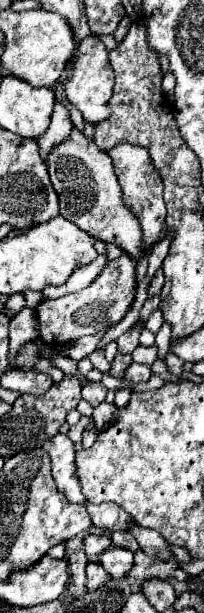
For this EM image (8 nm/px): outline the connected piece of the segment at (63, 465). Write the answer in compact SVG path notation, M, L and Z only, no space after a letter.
M57 433L55 437L49 437L43 443L43 449L49 453L53 463L53 479L61 493L65 493L67 499L85 499L81 493L81 485L77 483L75 473L75 449L67 435Z

